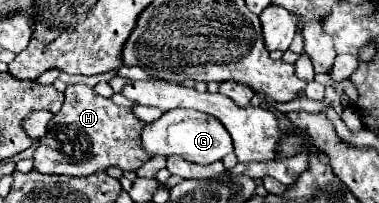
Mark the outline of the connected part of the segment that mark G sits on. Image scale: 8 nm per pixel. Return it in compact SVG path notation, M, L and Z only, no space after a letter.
M176 109L176 111L164 113L160 119L152 121L152 123L144 125L142 149L148 155L164 155L164 157L178 155L192 163L208 165L208 163L220 161L222 157L232 153L234 145L232 145L228 131L224 129L224 125L218 119L210 117L208 113L200 113L196 109Z

